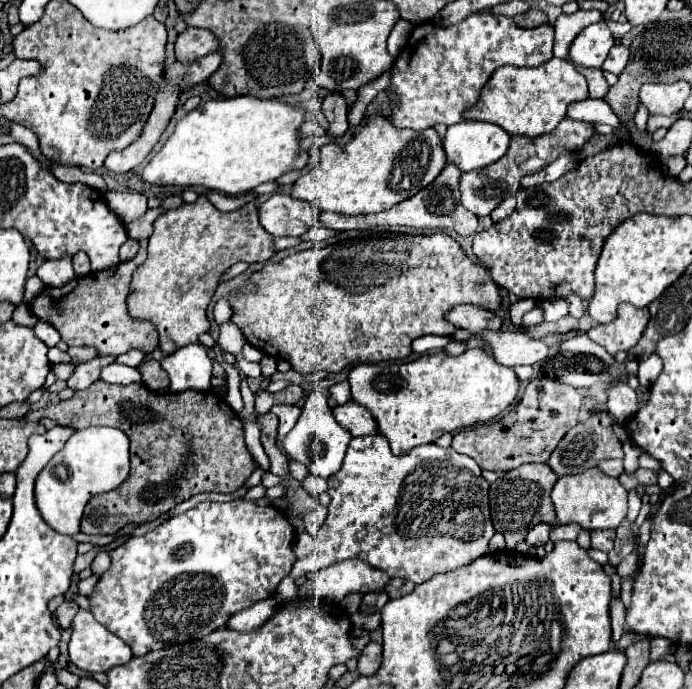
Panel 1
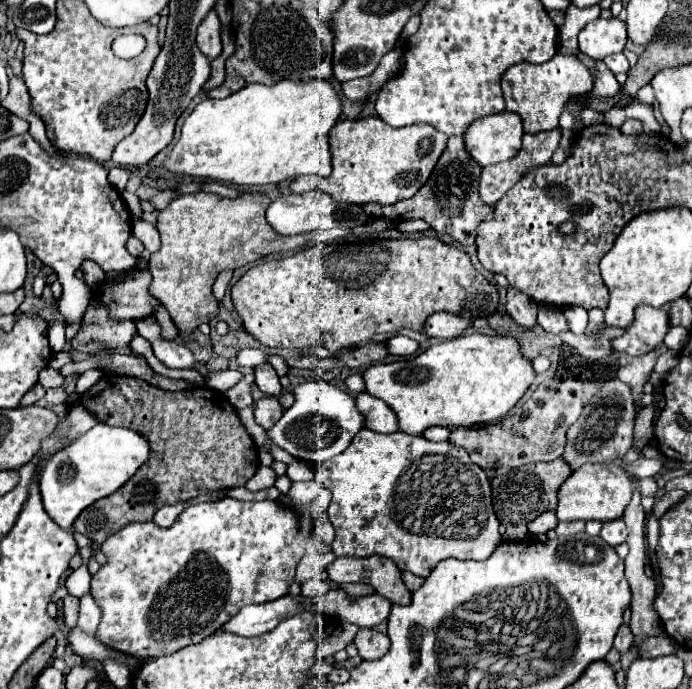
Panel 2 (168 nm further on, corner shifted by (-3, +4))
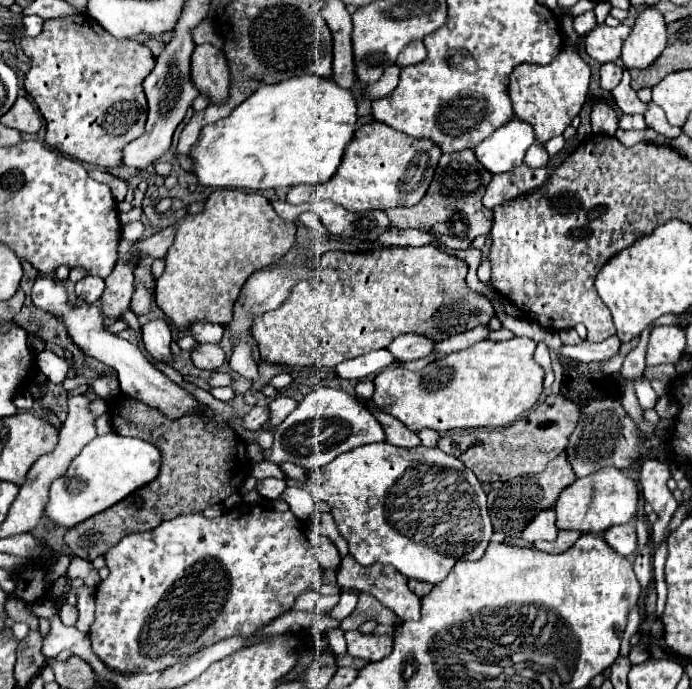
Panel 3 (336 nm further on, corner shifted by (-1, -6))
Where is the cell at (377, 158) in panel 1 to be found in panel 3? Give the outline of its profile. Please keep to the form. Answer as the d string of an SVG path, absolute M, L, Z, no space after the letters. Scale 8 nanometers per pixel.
M378 122L364 124L344 150L336 174L318 186L294 186L288 192L288 204L312 204L314 200L330 200L350 212L388 210L398 206L414 206L426 194L442 152L432 140L414 140L394 128Z

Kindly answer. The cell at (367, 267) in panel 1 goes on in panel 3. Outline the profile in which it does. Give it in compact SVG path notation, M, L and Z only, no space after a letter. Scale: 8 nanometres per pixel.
M390 246L380 252L362 254L326 252L318 256L316 270L318 282L296 282L290 290L290 296L280 308L254 316L250 332L260 348L264 362L308 368L334 368L344 360L362 356L370 350L386 348L396 336L406 332L420 332L440 342L454 334L468 332L476 326L486 326L494 316L492 302L466 286L466 262L434 246Z

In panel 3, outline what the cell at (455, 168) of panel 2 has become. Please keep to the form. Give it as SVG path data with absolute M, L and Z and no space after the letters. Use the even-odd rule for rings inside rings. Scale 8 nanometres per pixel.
M472 150L442 154L440 164L434 172L434 180L428 192L424 194L424 198L414 208L396 210L400 214L394 214L392 210L388 210L386 214L390 218L390 224L396 228L406 228L406 226L428 228L428 232L440 232L440 234L456 236L460 240L470 240L470 242L476 236L486 236L492 228L492 210L484 208L482 196L490 178L492 174L486 168L482 168L482 164L478 164ZM402 212L406 212L406 216Z

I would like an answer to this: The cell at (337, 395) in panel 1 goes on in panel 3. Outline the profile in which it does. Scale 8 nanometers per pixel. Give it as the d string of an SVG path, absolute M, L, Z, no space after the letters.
M366 378L366 380L360 380L358 384L356 384L356 396L358 398L370 398L372 396L372 392L374 392L374 382L370 380L370 378Z

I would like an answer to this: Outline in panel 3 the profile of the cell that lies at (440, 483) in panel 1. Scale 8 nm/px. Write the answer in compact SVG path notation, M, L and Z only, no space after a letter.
M386 442L358 446L338 456L338 460L332 460L326 468L316 470L306 488L314 500L324 500L330 506L336 528L348 542L350 556L354 556L358 564L390 564L408 580L442 582L456 562L480 560L494 532L482 484L472 470L440 448L398 448Z

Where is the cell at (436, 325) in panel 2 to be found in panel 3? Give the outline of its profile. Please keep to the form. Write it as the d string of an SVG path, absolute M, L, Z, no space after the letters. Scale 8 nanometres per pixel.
M402 334L398 336L388 350L400 360L400 362L408 362L408 360L416 360L416 358L424 358L428 354L432 354L436 348L436 342L424 334Z

